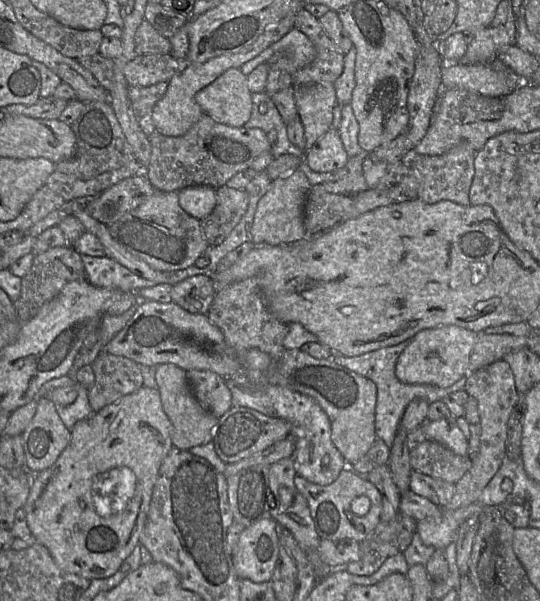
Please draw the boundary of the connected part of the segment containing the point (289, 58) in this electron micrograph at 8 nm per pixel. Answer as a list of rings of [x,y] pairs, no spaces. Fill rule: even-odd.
[[[292,28],[277,42],[244,63],[240,70],[248,76],[258,65],[275,63],[291,75],[310,64],[316,57],[312,41],[297,28]]]

